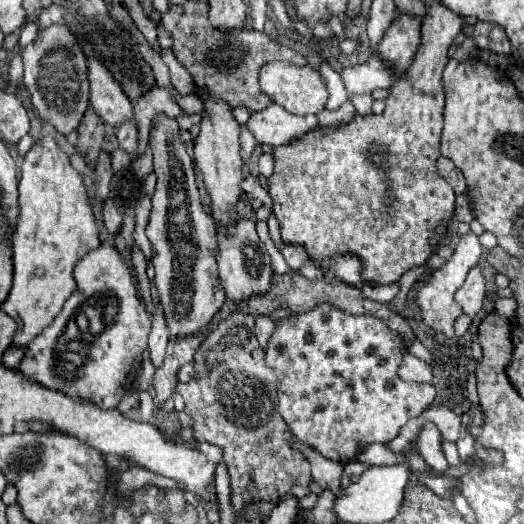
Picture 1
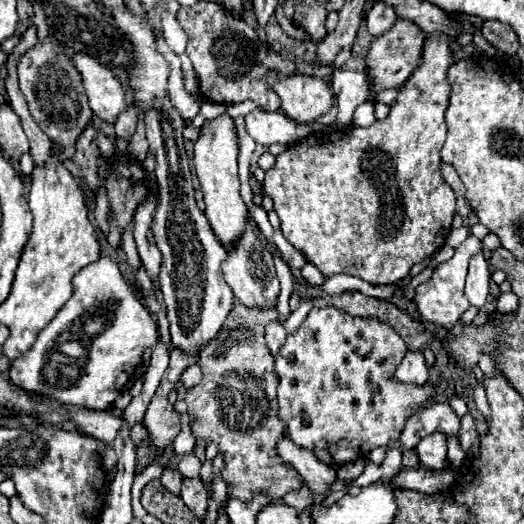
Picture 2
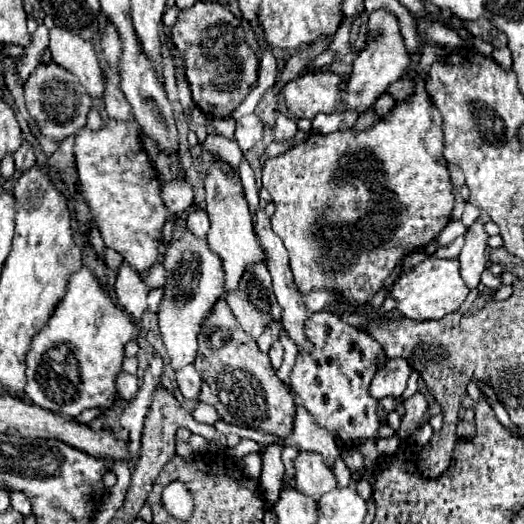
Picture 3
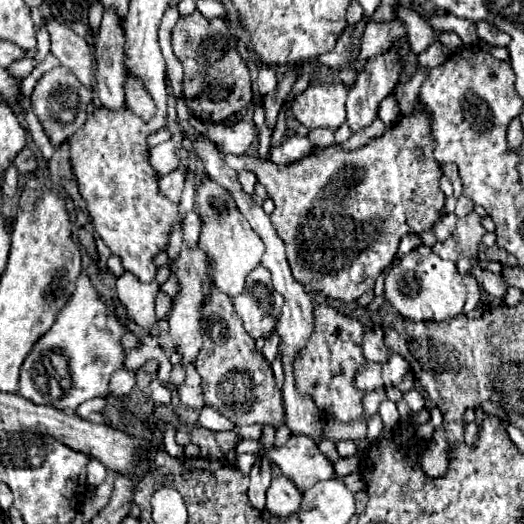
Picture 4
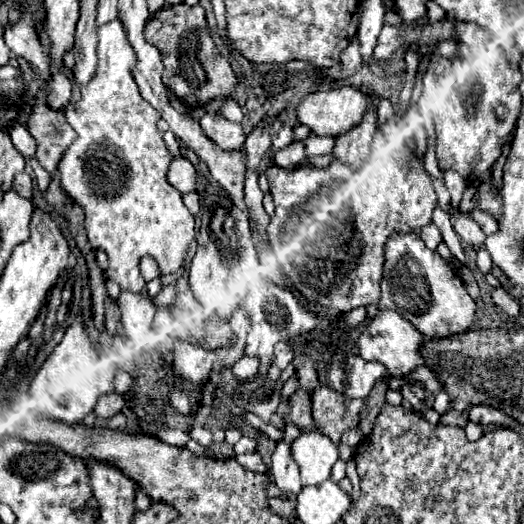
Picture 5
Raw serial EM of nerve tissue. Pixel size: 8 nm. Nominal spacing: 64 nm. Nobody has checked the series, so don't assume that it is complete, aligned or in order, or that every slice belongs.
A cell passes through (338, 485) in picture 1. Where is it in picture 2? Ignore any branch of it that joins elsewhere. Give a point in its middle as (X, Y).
(315, 474)

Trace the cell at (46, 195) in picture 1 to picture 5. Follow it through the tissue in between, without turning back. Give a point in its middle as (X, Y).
(39, 294)

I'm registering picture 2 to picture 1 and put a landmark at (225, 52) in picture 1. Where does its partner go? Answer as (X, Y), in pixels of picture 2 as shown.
(233, 51)

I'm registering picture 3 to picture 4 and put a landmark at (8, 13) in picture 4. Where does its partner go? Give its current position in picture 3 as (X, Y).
(5, 16)

